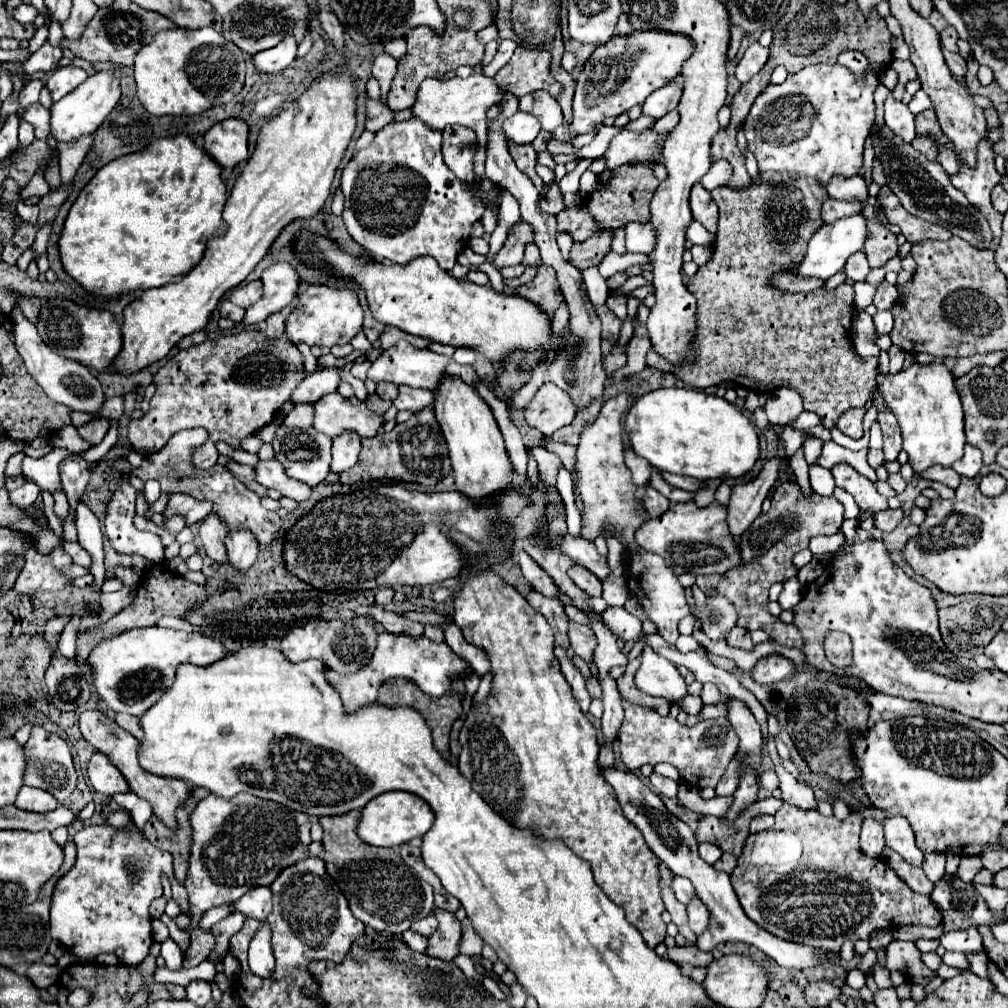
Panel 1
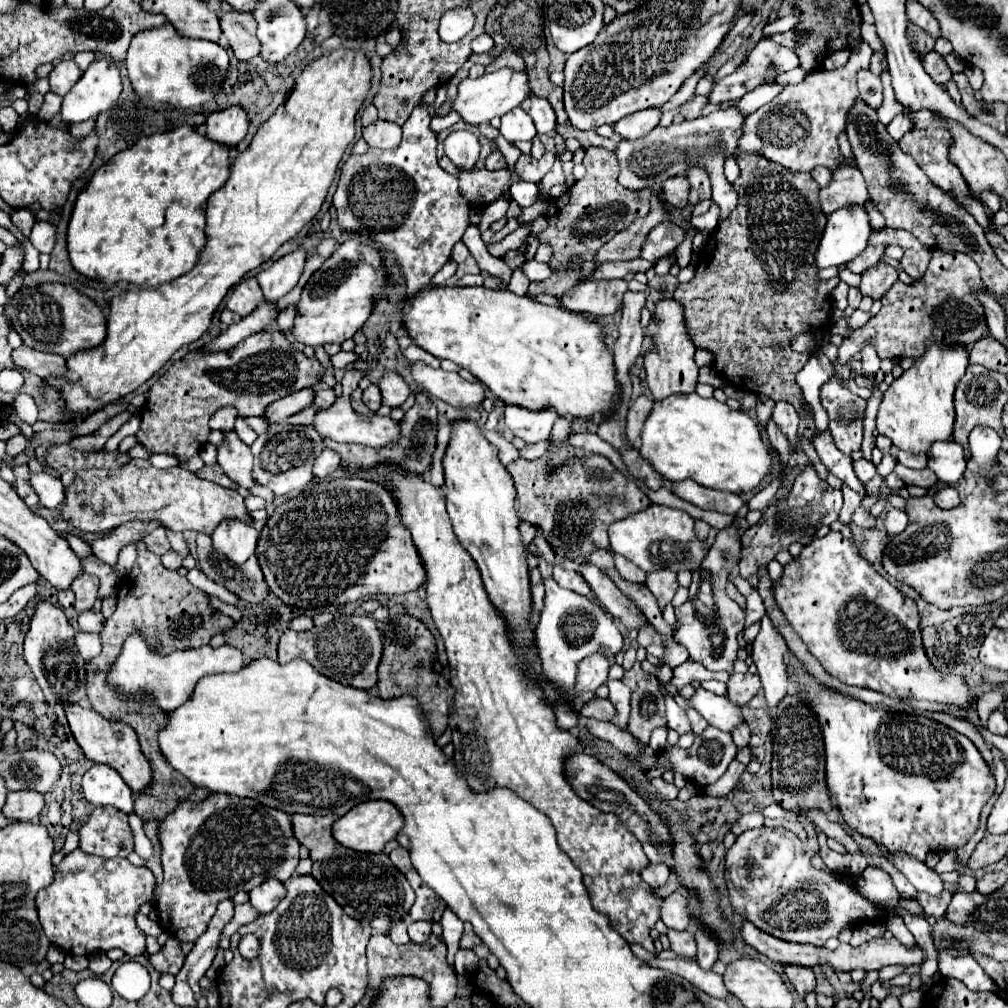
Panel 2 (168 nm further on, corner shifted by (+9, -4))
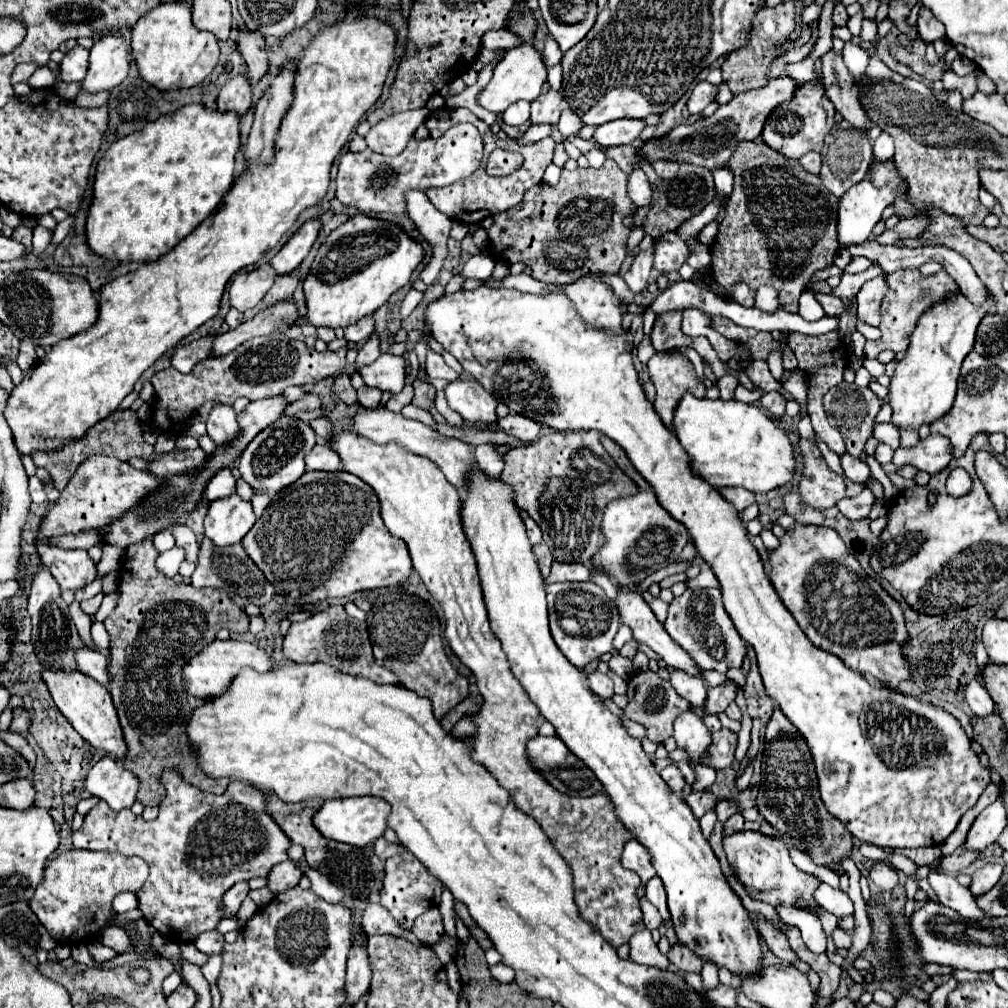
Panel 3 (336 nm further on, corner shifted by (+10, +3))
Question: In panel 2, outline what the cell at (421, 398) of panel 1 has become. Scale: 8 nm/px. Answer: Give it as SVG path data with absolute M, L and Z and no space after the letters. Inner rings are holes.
M387 372L379 382L377 382L381 396L383 396L383 404L397 408L401 406L407 396L409 396L409 386L407 382L397 374L397 372Z

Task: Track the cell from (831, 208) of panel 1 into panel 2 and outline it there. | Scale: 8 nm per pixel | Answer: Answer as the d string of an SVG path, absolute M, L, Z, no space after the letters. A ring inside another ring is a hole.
M843 158L843 162L833 170L831 184L821 188L819 200L825 214L833 214L837 208L849 204L865 204L867 188L861 172L857 170L857 162L849 162L847 158Z

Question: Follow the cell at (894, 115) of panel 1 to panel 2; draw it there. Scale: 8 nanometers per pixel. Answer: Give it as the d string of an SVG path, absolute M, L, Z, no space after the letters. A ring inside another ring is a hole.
M861 70L857 72L857 84L859 84L859 96L869 102L871 108L879 108L883 102L883 94L881 94L881 80L869 70Z

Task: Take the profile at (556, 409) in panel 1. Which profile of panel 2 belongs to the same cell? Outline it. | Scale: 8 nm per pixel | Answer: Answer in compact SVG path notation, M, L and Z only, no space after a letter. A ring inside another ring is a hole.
M507 406L505 408L505 424L507 428L525 440L527 444L535 444L549 438L549 432L553 428L553 422L557 420L557 412L547 408L543 412L531 412L519 406Z

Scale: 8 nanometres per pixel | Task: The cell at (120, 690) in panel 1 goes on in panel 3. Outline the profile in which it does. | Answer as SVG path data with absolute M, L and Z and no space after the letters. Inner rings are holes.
M214 639L200 653L196 653L192 659L188 659L184 663L184 667L182 667L182 685L184 685L184 691L188 695L202 697L202 699L216 697L216 695L224 693L224 689L228 689L232 677L236 677L236 673L242 667L254 667L256 671L268 671L268 669L274 667L274 663L270 661L270 657L266 655L264 649L260 649L260 647L252 645L252 643L232 641L232 639L228 639L228 641Z

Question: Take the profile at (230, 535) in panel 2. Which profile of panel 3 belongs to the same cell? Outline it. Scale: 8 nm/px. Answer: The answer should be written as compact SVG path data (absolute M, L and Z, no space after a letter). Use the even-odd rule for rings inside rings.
M234 493L210 503L208 515L204 519L204 531L214 545L226 547L242 543L254 523L256 515L252 511L252 505Z

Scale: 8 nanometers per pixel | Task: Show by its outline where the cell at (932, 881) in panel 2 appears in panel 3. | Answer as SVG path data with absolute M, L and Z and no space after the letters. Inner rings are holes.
M930 871L928 873L928 883L938 895L940 903L956 909L962 917L966 919L980 919L984 913L980 913L980 907L976 905L976 897L972 897L970 889L962 887L954 875L950 873L940 873L940 871Z

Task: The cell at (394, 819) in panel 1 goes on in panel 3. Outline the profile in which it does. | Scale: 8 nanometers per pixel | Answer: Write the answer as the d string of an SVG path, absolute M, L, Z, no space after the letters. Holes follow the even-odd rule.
M348 797L348 799L324 801L324 805L318 811L318 817L314 819L314 825L326 839L334 839L354 847L366 847L384 835L388 827L386 825L388 815L390 805L380 797Z

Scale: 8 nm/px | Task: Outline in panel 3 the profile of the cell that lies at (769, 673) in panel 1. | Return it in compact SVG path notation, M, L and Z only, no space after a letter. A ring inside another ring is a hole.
M726 681L718 687L710 687L708 691L708 705L704 705L704 709L710 713L710 715L716 715L720 711L724 711L734 699L736 699L736 693L738 693L738 683L736 681Z

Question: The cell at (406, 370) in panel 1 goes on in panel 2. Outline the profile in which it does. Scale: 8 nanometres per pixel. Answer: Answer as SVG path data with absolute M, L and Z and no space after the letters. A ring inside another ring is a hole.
M421 362L413 364L411 372L425 394L439 398L453 408L479 408L485 400L483 384L467 382L457 372L445 372L441 368L433 370Z

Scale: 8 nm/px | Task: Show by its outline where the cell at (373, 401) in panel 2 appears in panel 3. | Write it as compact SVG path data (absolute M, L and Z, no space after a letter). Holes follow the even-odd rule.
M360 387L358 389L358 401L362 407L378 407L380 405L380 397L382 397L382 391L380 389L374 389L374 387Z

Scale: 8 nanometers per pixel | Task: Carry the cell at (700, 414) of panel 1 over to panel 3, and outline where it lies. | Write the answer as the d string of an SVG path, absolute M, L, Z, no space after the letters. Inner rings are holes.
M684 393L674 409L672 431L690 455L690 471L716 487L738 513L756 501L754 493L786 485L796 465L786 431L758 407L734 399L698 399L692 393Z

